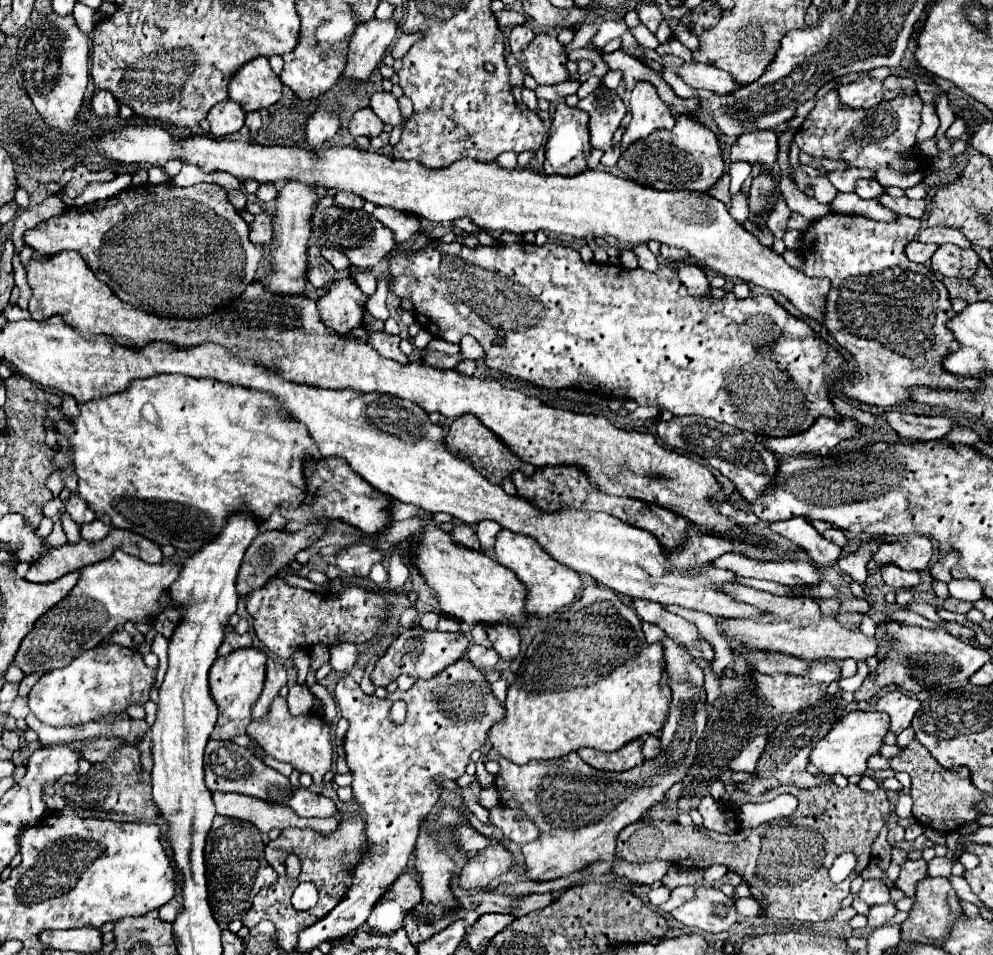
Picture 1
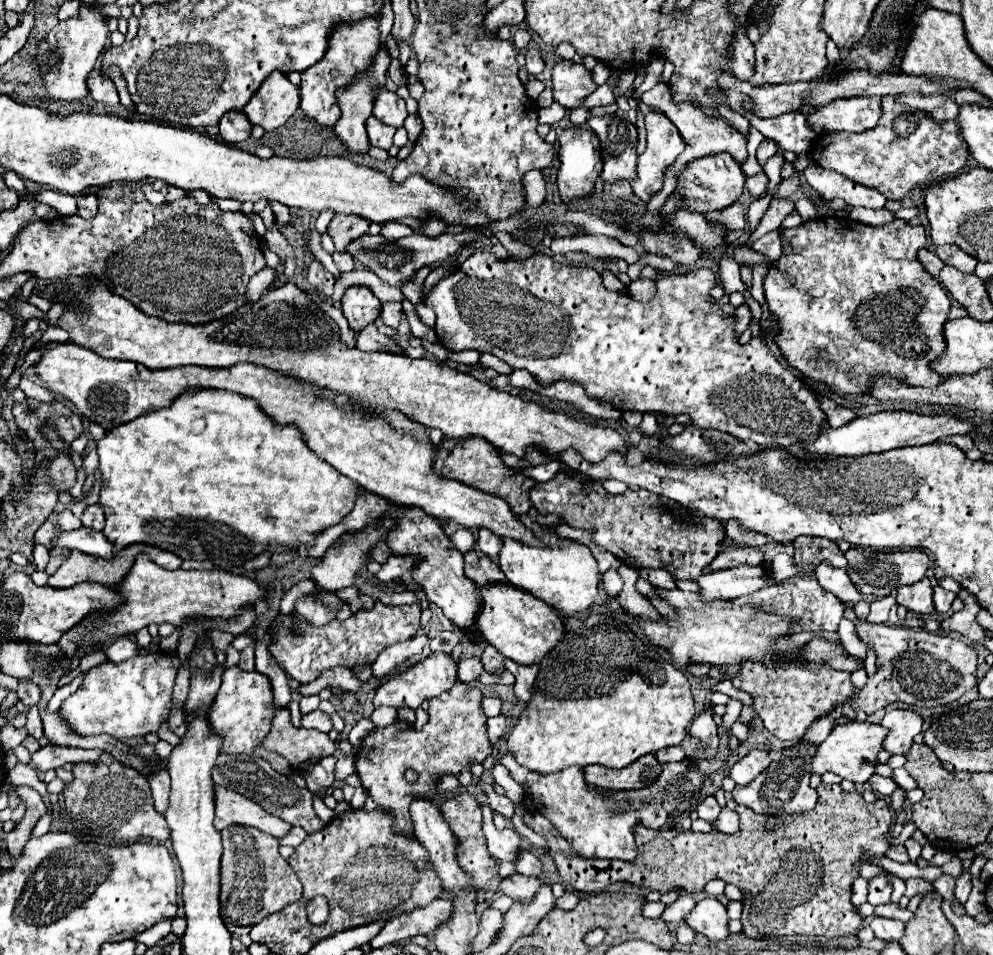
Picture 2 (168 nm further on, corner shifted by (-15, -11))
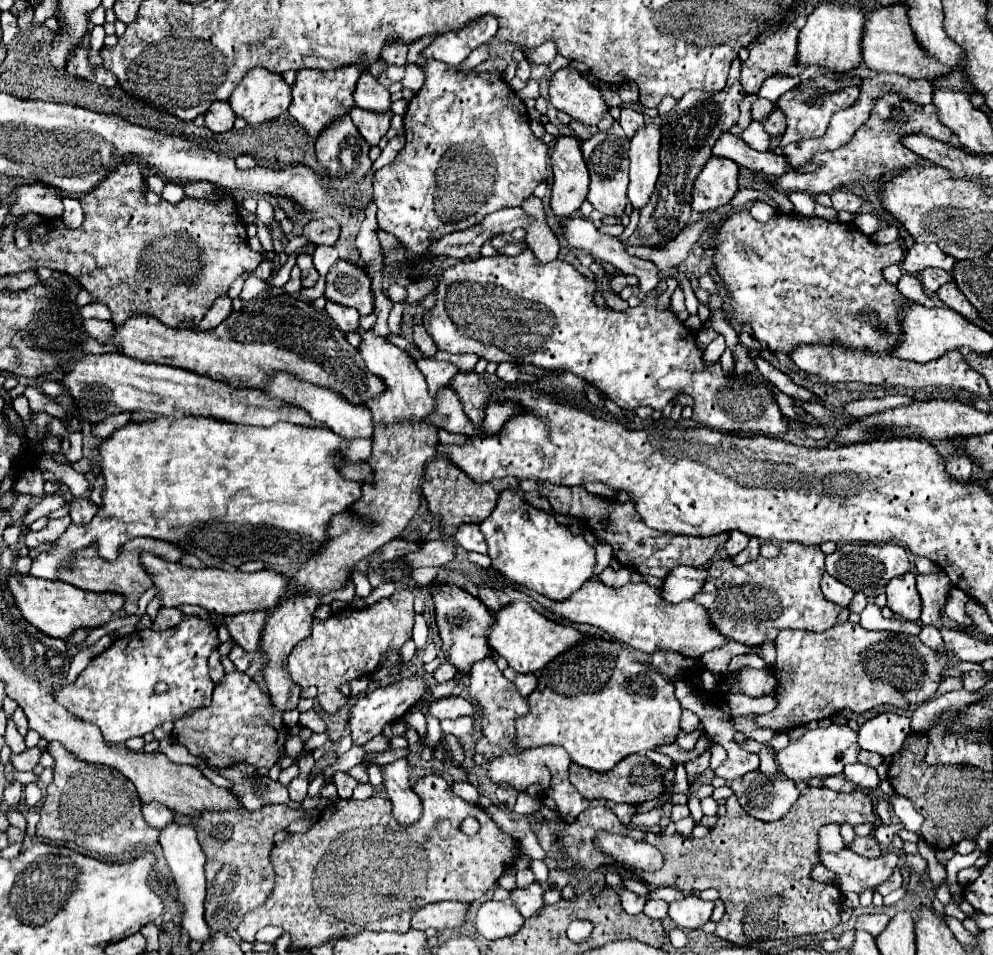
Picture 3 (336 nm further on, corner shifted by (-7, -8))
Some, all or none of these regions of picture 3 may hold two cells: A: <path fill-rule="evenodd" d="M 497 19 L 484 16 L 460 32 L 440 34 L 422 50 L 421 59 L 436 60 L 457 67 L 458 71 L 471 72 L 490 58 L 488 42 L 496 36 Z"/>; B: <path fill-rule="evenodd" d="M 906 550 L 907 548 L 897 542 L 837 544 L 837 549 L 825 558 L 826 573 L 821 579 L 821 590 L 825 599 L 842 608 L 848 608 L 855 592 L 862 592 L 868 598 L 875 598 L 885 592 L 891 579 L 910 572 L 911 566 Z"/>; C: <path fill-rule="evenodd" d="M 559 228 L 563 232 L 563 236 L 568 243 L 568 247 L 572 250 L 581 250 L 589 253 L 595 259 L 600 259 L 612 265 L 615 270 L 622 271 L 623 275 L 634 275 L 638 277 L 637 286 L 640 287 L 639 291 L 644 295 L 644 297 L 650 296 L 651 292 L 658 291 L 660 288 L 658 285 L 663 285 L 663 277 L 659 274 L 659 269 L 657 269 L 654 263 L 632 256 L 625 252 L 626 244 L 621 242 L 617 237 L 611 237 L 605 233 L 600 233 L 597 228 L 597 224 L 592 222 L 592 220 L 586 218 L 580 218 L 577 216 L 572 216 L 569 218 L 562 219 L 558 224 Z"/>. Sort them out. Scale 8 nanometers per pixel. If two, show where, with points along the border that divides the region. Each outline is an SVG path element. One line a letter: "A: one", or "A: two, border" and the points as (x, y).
A: two, border (487, 43), (480, 44), (456, 66)
B: two, border (826, 573), (841, 582), (855, 591)
C: one

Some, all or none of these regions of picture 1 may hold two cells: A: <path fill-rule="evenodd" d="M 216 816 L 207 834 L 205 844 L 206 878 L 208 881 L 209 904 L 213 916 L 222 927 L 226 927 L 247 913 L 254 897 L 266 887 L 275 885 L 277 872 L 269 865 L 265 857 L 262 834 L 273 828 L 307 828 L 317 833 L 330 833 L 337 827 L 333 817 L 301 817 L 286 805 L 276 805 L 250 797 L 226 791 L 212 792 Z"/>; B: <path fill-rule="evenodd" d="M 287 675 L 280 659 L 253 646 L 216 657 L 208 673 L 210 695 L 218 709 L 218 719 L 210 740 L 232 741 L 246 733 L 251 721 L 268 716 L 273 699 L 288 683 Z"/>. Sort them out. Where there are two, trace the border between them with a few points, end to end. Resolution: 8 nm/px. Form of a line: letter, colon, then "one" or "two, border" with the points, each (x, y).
A: two, border (216, 815), (247, 820), (262, 833)
B: two, border (269, 655), (264, 662), (265, 675), (262, 689), (251, 707), (253, 719)

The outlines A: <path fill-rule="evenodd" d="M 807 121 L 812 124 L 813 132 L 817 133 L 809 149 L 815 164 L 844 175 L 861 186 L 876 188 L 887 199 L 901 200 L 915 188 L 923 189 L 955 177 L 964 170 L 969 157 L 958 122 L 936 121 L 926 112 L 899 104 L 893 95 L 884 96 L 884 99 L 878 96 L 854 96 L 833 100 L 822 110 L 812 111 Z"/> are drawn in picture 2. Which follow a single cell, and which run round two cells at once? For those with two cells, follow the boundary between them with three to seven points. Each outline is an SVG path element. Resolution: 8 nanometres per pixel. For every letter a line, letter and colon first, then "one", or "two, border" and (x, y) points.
A: two, border (883, 99), (882, 115), (873, 127), (861, 132), (835, 130), (822, 131), (817, 134)

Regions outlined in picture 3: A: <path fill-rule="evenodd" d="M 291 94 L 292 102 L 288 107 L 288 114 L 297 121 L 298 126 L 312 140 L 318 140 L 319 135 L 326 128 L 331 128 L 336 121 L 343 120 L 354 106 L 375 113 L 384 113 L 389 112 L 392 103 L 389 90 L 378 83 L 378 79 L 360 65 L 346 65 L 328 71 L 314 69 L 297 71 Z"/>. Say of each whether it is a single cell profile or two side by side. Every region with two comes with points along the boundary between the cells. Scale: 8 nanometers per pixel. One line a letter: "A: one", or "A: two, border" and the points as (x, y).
A: two, border (365, 68), (359, 74), (352, 93), (355, 105)

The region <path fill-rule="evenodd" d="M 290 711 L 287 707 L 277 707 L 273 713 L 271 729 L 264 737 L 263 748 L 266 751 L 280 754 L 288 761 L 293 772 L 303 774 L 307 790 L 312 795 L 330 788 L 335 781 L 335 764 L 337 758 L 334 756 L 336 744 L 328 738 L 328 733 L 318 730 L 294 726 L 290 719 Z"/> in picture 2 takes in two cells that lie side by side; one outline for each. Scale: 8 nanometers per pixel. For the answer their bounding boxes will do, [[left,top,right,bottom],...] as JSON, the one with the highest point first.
[[263,707,336,774],[304,755,337,795]]

